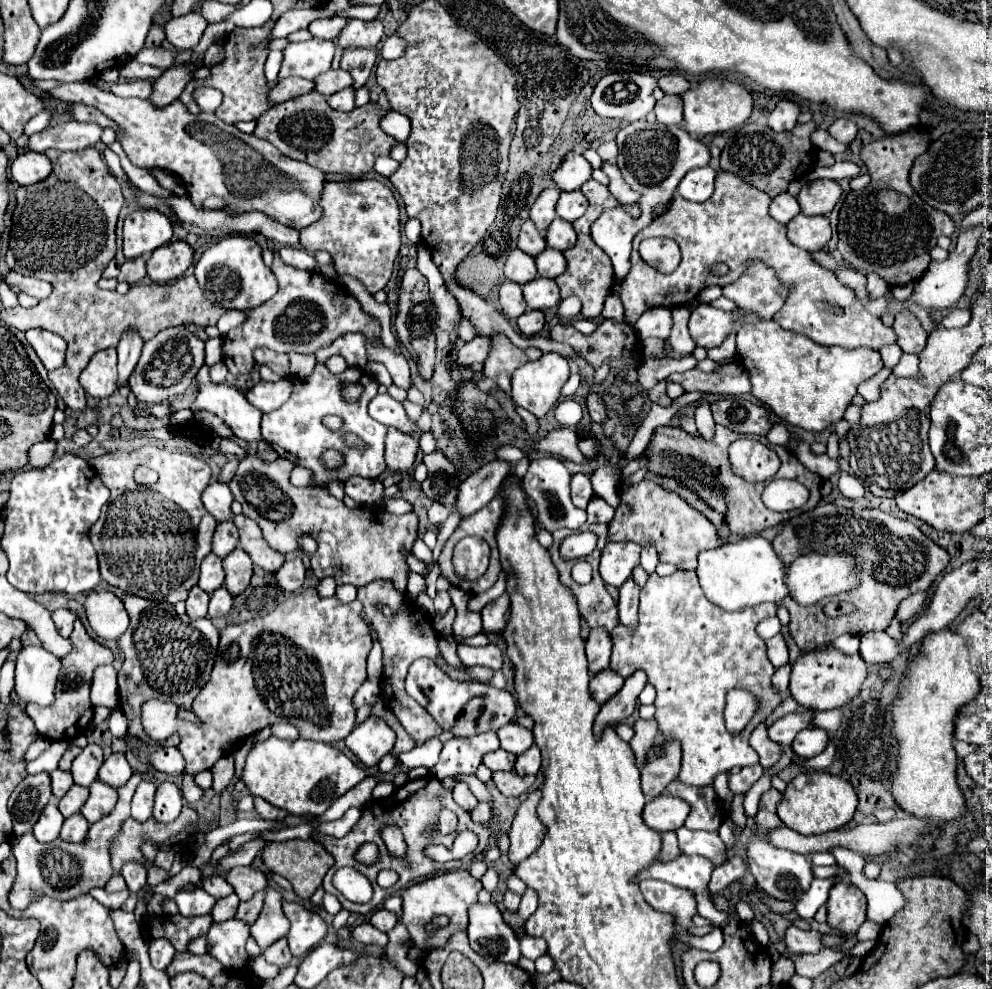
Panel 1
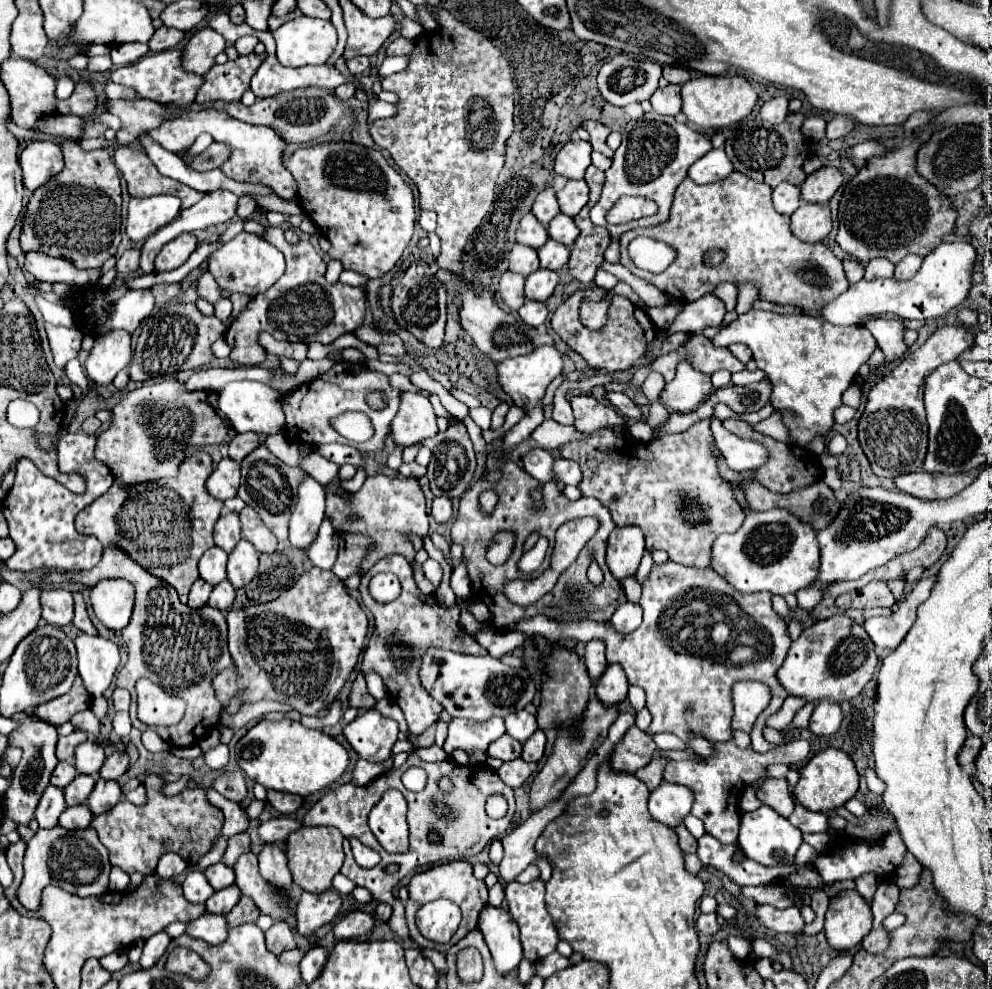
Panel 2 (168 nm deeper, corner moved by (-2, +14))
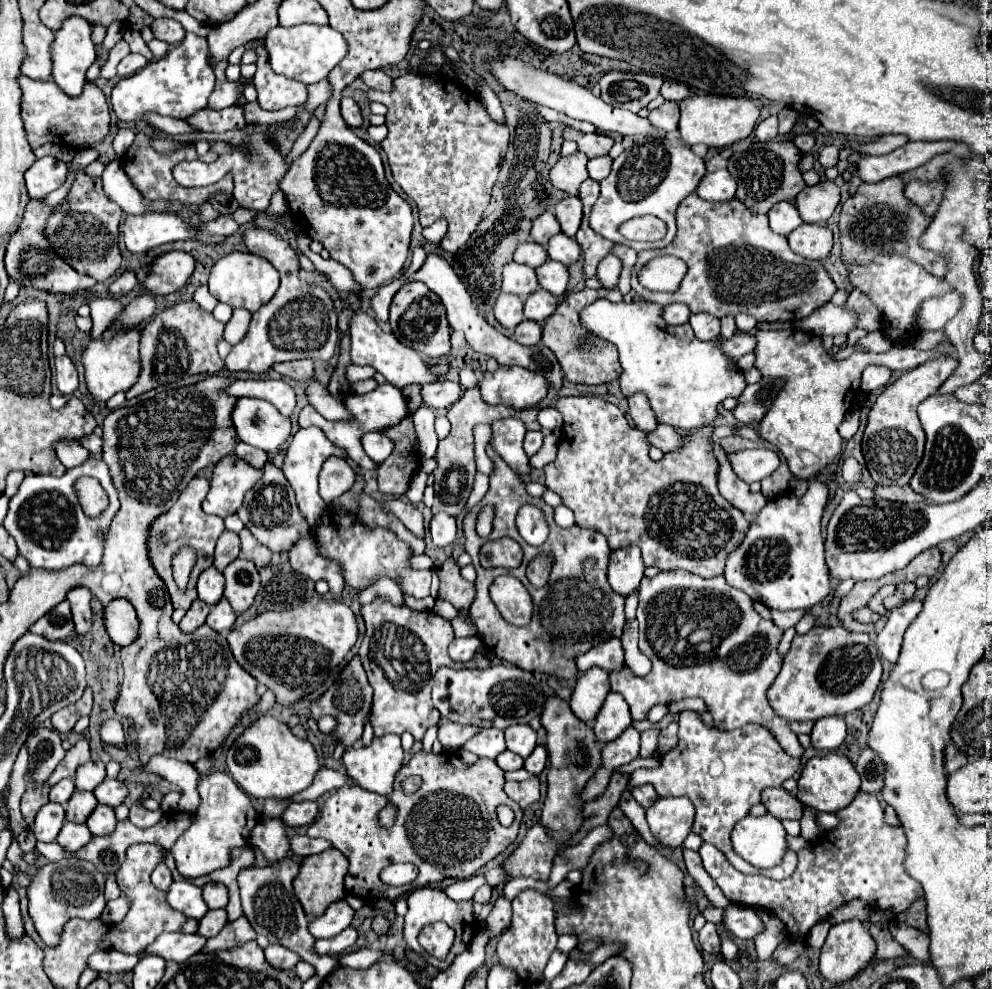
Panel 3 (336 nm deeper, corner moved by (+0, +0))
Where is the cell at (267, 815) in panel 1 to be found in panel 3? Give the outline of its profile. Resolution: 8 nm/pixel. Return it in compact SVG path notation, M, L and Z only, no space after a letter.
M292 802L290 808L282 814L288 826L310 826L318 816L316 802Z

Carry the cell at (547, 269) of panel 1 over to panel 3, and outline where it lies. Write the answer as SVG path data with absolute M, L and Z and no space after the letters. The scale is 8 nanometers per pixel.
M546 260L546 264L536 268L538 284L548 290L550 294L562 298L568 284L568 268L564 264L558 264L556 260Z

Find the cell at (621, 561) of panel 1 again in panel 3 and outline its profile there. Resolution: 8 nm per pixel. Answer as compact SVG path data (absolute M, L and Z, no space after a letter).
M628 546L622 550L614 550L610 554L608 566L608 582L614 592L620 596L628 596L638 590L640 580L644 576L644 562L640 556L640 548Z

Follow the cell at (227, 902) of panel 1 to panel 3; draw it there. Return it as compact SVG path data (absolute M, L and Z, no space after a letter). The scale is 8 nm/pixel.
M208 910L206 916L200 920L198 926L198 934L204 938L212 938L216 936L224 926L226 926L226 912L224 910Z

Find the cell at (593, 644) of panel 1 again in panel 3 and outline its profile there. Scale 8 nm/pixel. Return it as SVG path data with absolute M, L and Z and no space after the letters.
M590 668L578 678L574 694L570 698L570 708L580 720L594 722L608 692L610 692L608 674L600 668Z

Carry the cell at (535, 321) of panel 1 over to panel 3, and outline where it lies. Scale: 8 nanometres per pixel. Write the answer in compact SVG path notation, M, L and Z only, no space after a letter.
M524 320L518 324L518 328L514 330L514 336L516 340L522 344L522 346L534 346L540 342L542 338L542 326L532 322L532 320Z

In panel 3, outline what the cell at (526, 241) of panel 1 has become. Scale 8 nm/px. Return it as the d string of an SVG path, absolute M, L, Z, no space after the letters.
M532 240L520 244L520 246L516 248L516 252L514 252L514 262L526 264L526 266L530 266L530 268L538 268L538 266L542 266L546 260L548 260L546 248L540 246L540 244L534 244Z

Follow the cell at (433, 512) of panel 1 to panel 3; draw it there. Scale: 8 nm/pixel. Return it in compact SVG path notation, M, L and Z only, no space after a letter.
M444 512L434 514L432 522L430 522L430 534L432 534L432 542L440 548L450 546L456 538L456 520Z

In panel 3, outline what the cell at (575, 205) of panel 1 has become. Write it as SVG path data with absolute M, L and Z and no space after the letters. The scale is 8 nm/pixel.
M568 196L564 200L560 200L554 208L554 216L560 222L560 228L566 236L574 238L578 228L580 228L580 220L582 220L582 204L576 196Z

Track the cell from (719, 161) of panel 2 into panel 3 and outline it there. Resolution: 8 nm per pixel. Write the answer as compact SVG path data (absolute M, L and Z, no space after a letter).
M714 170L702 178L696 194L710 202L732 200L736 194L736 180L726 170Z

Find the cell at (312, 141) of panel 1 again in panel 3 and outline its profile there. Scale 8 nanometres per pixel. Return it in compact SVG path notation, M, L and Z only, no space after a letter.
M230 106L224 110L210 110L204 108L188 118L192 126L198 126L204 134L222 134L228 130L244 130L244 110L242 106Z

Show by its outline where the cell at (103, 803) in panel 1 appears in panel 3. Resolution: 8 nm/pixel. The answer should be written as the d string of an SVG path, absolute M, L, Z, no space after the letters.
M98 804L94 808L94 812L90 814L90 818L86 820L92 836L108 836L114 832L116 828L116 816L114 816L114 810L108 808L108 806L102 806Z

